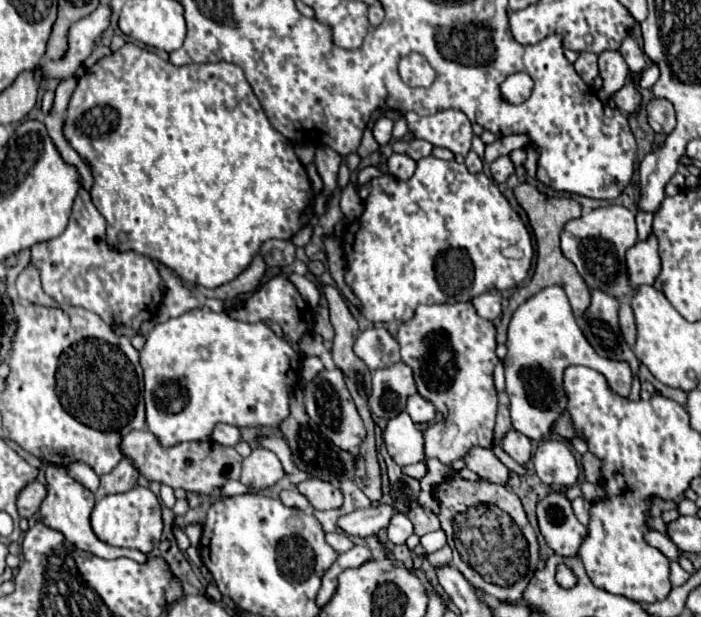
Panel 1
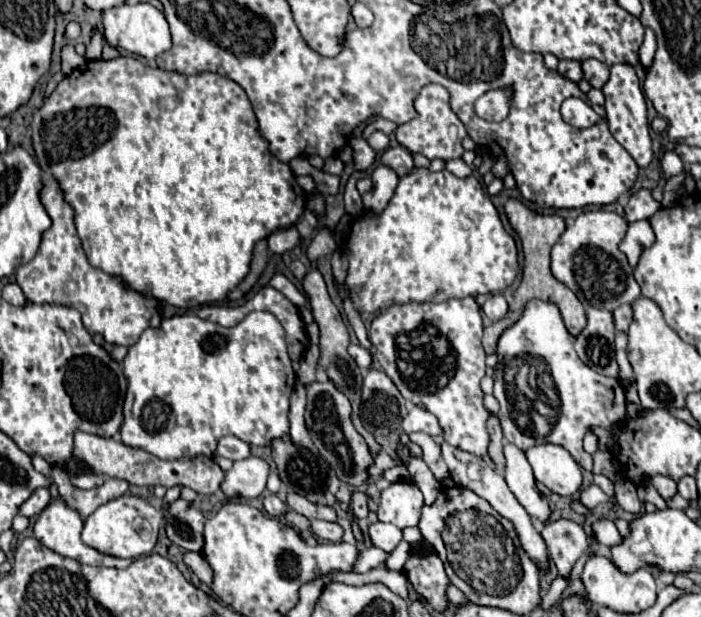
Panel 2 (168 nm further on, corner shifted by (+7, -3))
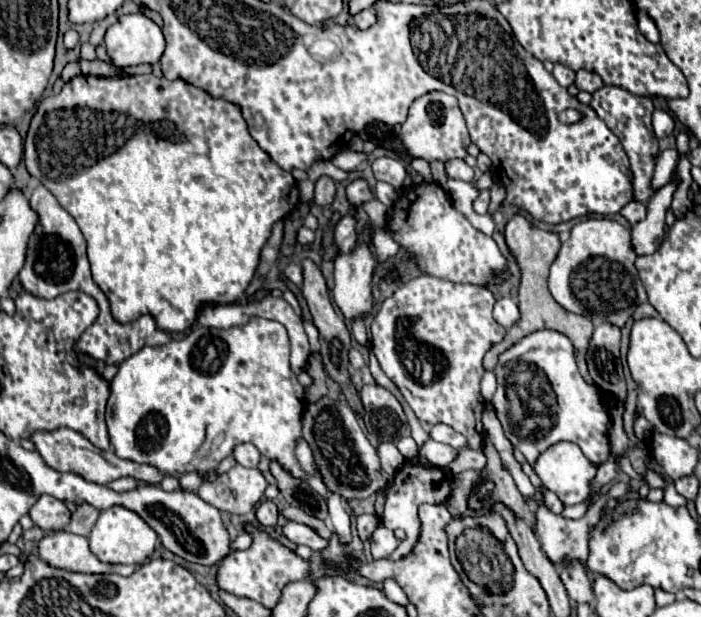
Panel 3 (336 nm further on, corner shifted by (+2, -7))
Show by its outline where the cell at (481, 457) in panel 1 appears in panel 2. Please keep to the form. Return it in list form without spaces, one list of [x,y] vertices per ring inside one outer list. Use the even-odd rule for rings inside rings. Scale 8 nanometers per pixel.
[[[441,442],[441,448],[443,448],[443,450],[441,450],[441,452],[443,452],[443,460],[445,460],[445,464],[447,464],[449,472],[451,472],[453,482],[455,482],[457,486],[461,486],[461,488],[473,490],[475,494],[479,494],[481,498],[485,498],[501,516],[509,518],[509,520],[515,524],[515,530],[517,530],[519,540],[521,540],[523,548],[527,550],[527,554],[529,554],[541,568],[545,568],[545,566],[547,566],[545,542],[543,542],[541,534],[535,530],[535,526],[531,524],[531,518],[529,518],[529,514],[525,512],[525,508],[519,504],[519,500],[515,498],[515,494],[513,494],[513,492],[509,490],[509,486],[505,484],[505,478],[503,478],[493,466],[489,466],[483,458],[479,458],[479,456],[473,456],[473,454],[469,454],[469,452],[463,452],[463,450],[459,450],[459,448],[453,448],[451,444],[445,444],[445,442]]]

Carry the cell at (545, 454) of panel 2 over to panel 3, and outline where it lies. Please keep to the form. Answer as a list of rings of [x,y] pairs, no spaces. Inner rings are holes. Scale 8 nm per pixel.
[[[558,442],[558,444],[550,446],[546,452],[540,454],[534,470],[540,476],[542,484],[548,490],[552,490],[564,506],[582,504],[584,500],[588,500],[592,496],[592,480],[596,476],[596,466],[582,454],[578,444],[574,444],[574,442]]]

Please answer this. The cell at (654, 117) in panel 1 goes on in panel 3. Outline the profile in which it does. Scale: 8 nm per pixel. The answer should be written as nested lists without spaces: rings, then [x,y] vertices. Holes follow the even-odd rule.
[[[658,108],[658,110],[654,110],[652,126],[654,126],[654,134],[656,134],[658,138],[664,138],[664,136],[670,136],[670,134],[672,134],[672,130],[674,130],[674,120],[672,120],[672,116],[670,116],[666,110]]]

